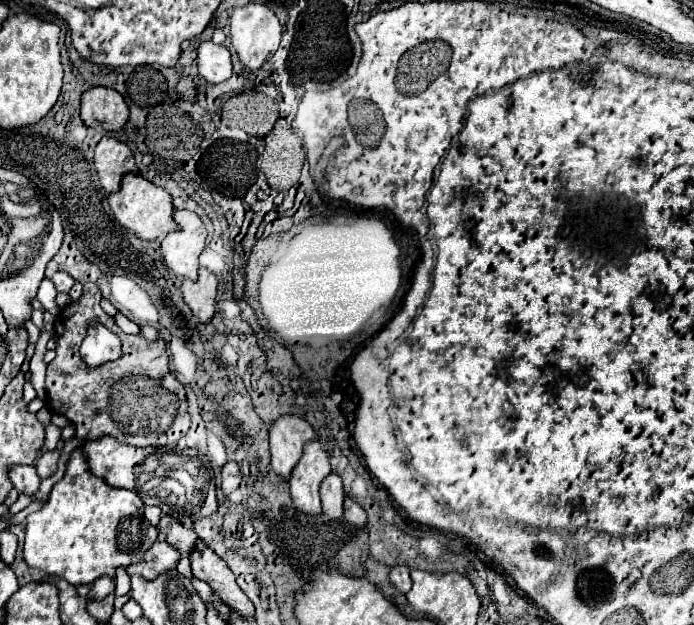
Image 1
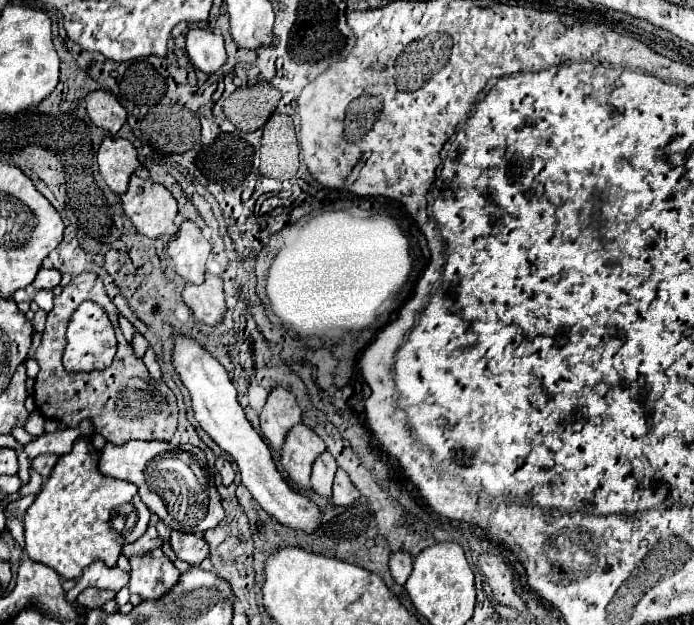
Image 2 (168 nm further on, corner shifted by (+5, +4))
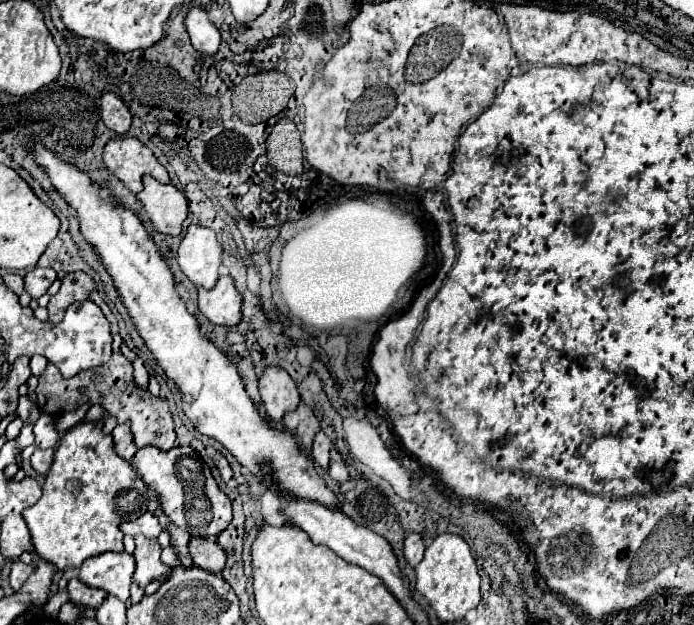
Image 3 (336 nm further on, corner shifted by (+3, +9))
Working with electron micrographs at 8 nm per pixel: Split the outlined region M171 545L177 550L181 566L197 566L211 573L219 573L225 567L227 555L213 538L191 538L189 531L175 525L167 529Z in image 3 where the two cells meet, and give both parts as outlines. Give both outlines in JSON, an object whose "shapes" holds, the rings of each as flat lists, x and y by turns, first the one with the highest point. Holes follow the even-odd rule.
{"shapes":[[[171,524,167,532,170,534,171,545,177,550,181,566,189,569,189,567,193,566,193,559,191,559,188,552,189,541,191,539,189,531,184,531,184,529]],[[191,538,188,552,193,559,193,566,216,574,225,567,227,555,222,547,216,543,216,539]]]}

